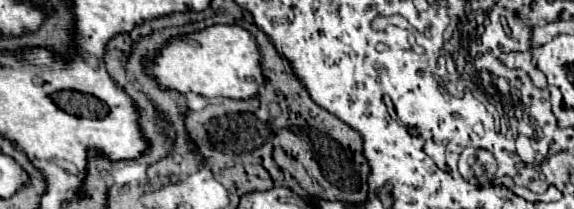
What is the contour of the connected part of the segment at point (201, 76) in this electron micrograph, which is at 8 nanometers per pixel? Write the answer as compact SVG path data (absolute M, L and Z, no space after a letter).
M211 26L195 34L187 34L171 42L161 50L157 58L149 62L149 72L163 88L177 90L181 94L201 94L205 98L235 98L249 100L259 94L267 78L261 68L261 52L249 30L243 26Z

